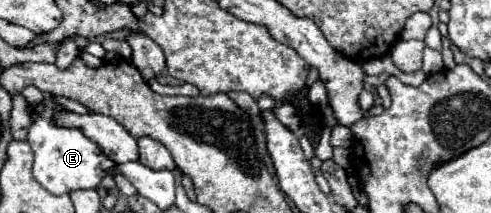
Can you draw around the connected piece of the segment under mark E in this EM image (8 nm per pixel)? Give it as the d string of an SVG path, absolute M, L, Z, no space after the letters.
M46 99L44 103L46 103L46 111L32 123L28 131L28 143L34 151L34 167L32 167L34 179L52 195L64 195L74 189L96 189L104 173L112 175L116 163L110 161L94 141L82 135L82 131L56 127L52 115L54 109L62 109L62 107L58 107L52 99Z

